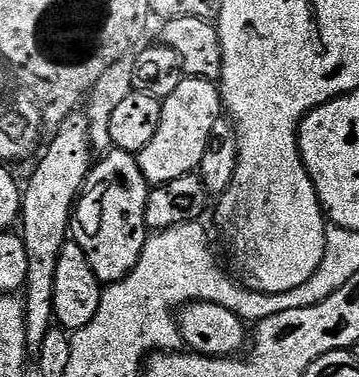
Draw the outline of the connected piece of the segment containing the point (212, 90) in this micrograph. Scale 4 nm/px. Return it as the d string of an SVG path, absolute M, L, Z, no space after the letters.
M185 76L179 87L175 87L175 91L171 91L171 95L167 95L161 102L161 122L159 131L155 131L155 139L151 139L151 143L147 143L147 147L136 154L139 167L150 186L166 185L200 170L211 131L222 116L223 102L218 82Z

